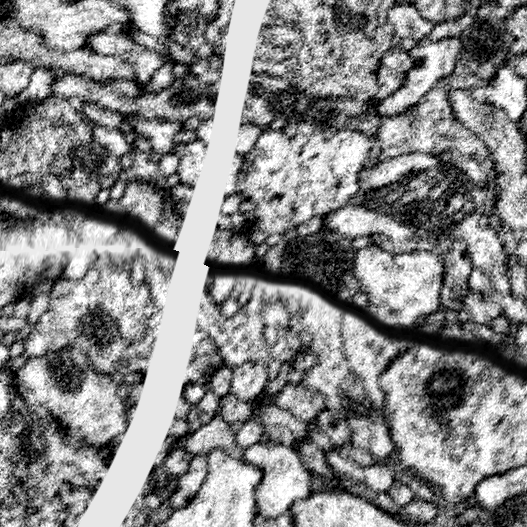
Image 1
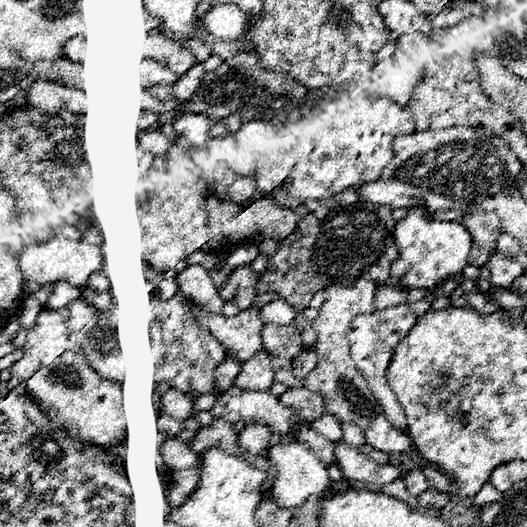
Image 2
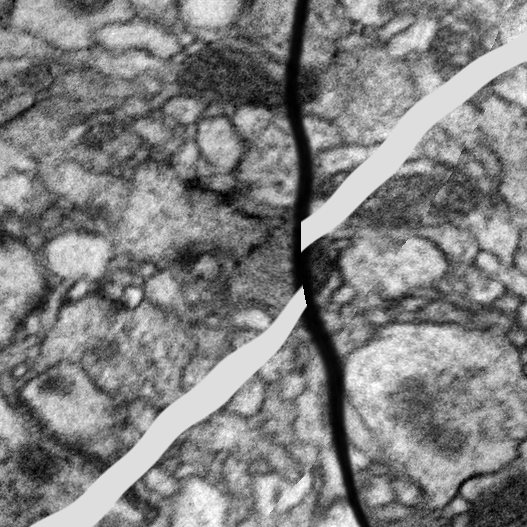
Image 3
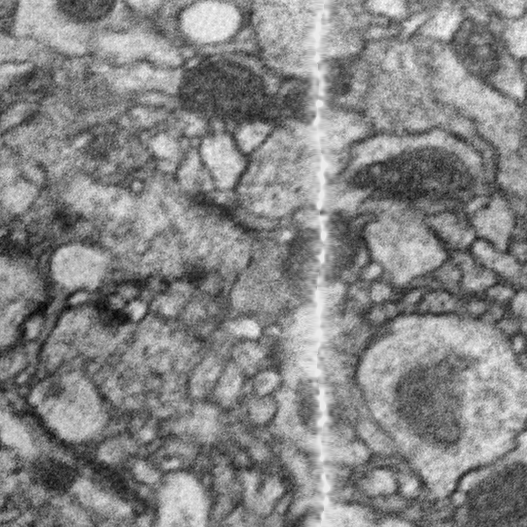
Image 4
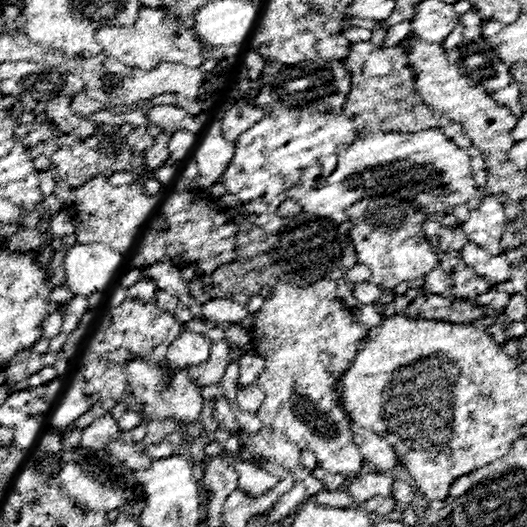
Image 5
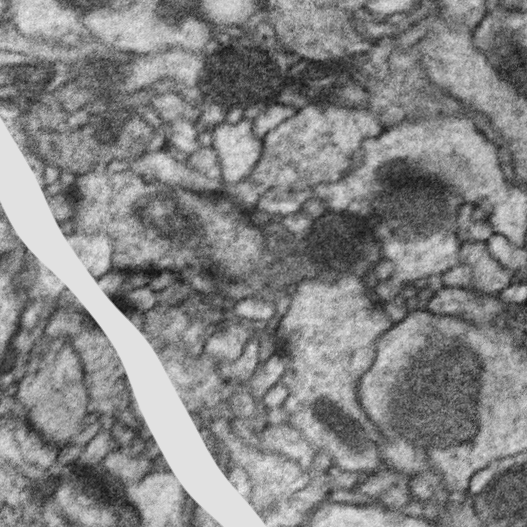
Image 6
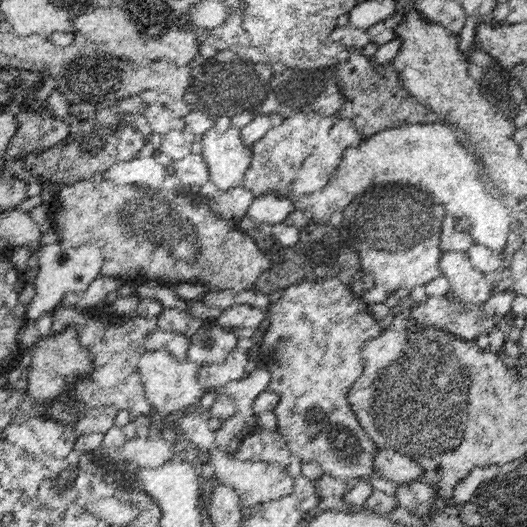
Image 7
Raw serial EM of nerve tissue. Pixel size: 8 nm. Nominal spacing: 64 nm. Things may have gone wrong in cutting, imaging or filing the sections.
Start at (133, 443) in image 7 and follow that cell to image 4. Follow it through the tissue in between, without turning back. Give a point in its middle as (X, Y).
(140, 470)

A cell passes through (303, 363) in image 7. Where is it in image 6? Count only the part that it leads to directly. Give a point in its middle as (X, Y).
(327, 339)

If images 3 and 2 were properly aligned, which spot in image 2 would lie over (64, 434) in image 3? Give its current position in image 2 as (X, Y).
(75, 425)

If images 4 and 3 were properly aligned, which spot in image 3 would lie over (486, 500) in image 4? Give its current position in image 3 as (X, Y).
(487, 507)

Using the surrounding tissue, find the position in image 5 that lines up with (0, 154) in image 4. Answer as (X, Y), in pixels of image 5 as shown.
(10, 151)

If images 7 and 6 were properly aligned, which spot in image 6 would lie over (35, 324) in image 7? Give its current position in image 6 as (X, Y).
(29, 328)

